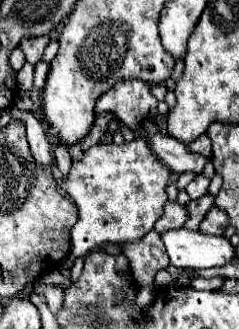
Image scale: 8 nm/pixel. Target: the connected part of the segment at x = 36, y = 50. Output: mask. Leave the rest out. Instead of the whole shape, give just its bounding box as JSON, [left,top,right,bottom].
[20,35,50,65]

